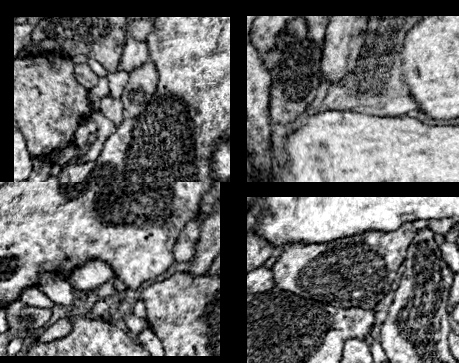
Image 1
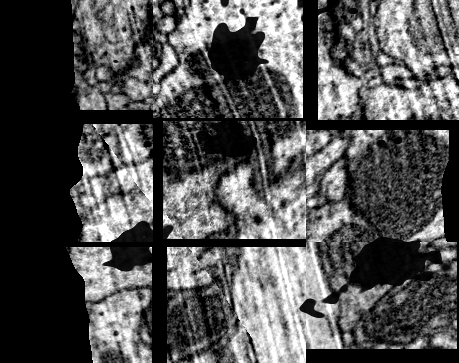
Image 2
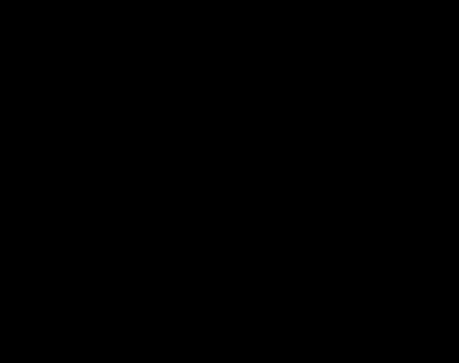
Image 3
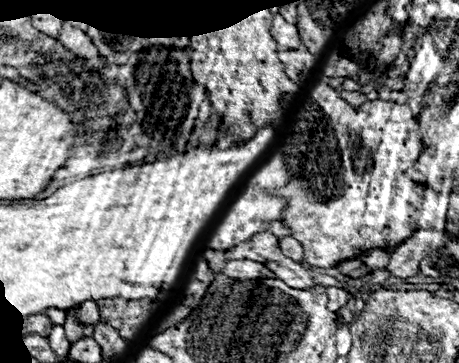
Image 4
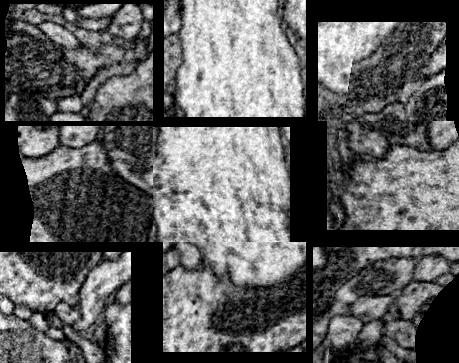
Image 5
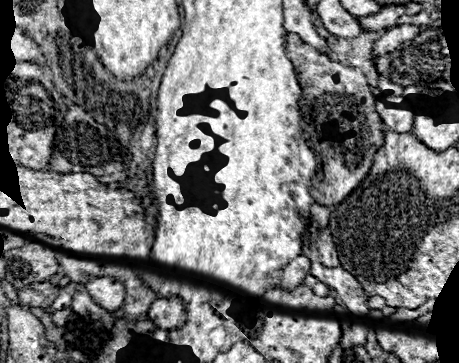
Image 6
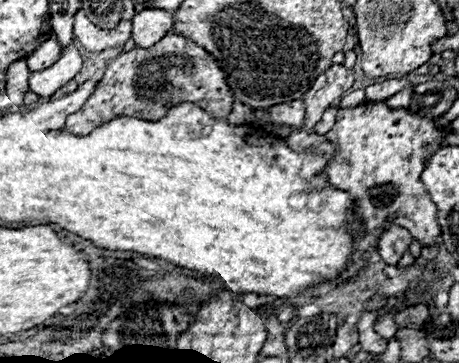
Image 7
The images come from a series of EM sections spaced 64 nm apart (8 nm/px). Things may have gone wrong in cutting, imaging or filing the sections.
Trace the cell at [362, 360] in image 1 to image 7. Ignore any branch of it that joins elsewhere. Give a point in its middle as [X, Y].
[149, 25]

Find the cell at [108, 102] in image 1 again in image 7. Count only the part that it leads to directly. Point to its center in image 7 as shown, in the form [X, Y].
[346, 335]

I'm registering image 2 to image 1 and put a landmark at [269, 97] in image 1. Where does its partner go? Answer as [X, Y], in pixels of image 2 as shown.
[208, 256]

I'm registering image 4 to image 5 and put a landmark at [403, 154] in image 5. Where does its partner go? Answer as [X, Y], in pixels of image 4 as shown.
[197, 63]

